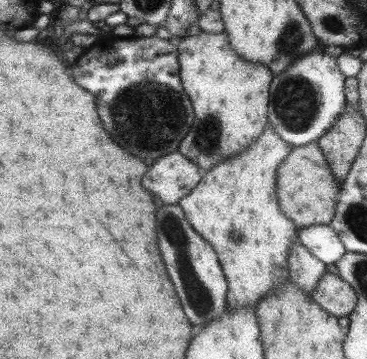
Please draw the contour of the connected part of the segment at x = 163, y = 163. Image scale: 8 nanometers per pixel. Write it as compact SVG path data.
M178 151L156 158L142 176L142 188L156 194L164 204L177 204L198 184L202 170Z

